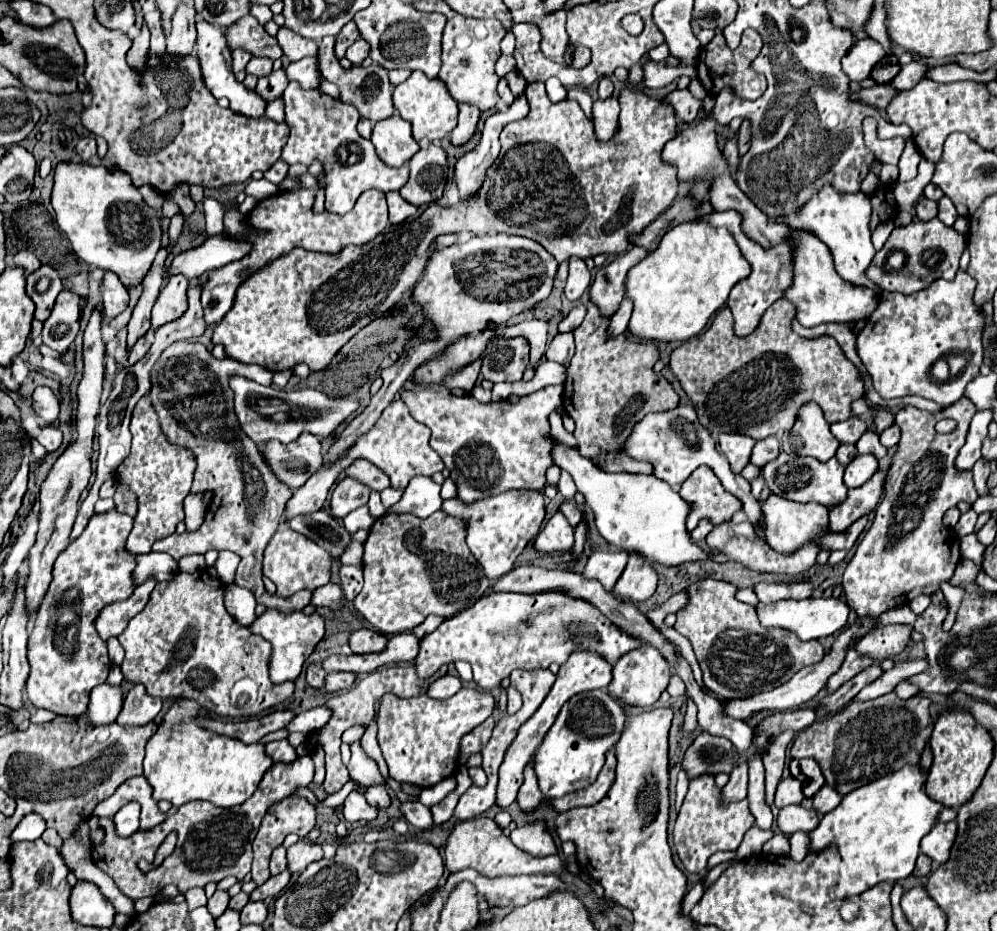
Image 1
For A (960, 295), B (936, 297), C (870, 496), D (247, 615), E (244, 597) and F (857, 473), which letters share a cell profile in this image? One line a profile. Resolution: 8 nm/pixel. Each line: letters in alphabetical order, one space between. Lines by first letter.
A B
C
D E
F

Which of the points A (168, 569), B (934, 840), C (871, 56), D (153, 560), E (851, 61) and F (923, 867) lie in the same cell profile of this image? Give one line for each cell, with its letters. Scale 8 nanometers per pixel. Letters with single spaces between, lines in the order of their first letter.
A D
B
C E
F

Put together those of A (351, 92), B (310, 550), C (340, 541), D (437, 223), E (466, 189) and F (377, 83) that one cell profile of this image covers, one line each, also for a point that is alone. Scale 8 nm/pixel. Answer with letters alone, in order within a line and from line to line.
A F
B
C
D
E

